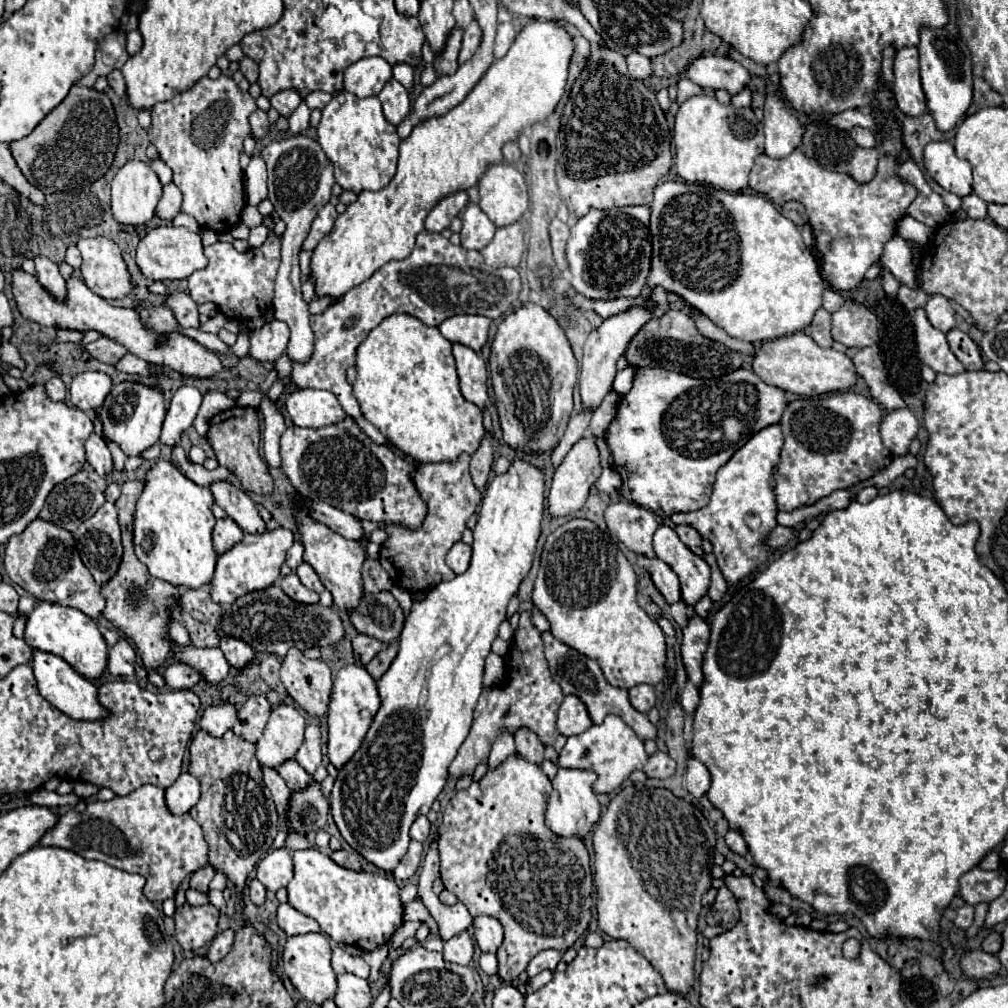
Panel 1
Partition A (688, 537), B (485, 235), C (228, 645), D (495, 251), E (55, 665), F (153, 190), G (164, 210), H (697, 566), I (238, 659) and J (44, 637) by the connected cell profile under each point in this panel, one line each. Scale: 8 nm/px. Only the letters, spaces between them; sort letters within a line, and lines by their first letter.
A
B
C I
D
E
F
G
H
J

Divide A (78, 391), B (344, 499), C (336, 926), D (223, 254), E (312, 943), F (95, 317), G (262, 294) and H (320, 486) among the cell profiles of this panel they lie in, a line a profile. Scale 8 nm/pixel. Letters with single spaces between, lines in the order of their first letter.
A
B H
C
D G
E
F

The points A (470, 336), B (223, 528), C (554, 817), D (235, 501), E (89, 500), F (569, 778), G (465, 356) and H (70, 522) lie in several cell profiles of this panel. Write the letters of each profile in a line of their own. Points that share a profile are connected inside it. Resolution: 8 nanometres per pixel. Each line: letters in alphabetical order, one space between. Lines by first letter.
A
B
C F
D
E H
G

